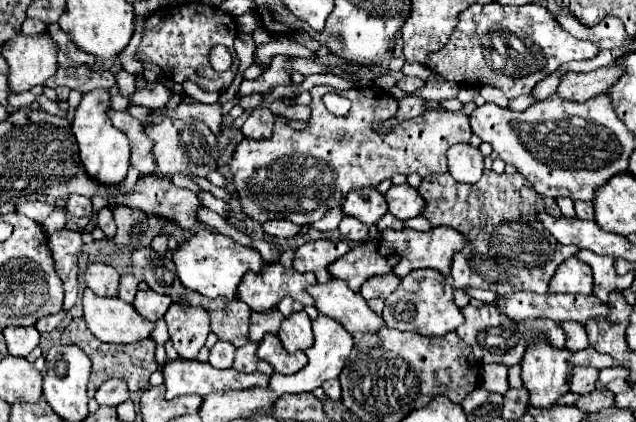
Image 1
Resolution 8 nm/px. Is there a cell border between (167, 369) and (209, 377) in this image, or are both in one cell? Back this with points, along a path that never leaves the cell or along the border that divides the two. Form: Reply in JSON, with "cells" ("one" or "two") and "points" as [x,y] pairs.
{"cells":"one","points":[[190,369]]}

